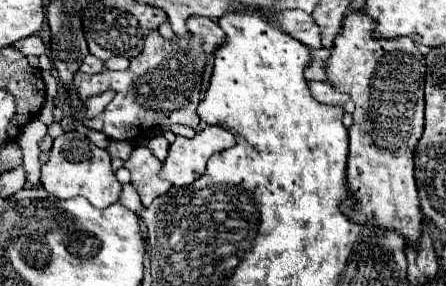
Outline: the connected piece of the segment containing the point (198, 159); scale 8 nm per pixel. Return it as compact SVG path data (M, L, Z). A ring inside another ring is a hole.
M206 126L192 138L176 136L162 164L160 178L172 186L188 186L206 170L206 162L212 154L228 150L234 144L236 136L230 134L230 130L222 130L222 126Z

